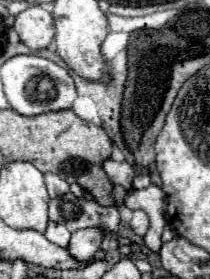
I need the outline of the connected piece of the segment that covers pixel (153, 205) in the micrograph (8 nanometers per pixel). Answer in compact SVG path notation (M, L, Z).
M150 184L148 188L144 190L134 190L130 194L126 194L126 208L130 210L144 210L150 218L150 228L144 236L144 242L150 250L158 252L160 246L162 246L162 230L164 230L164 224L166 224L166 196L164 192Z

